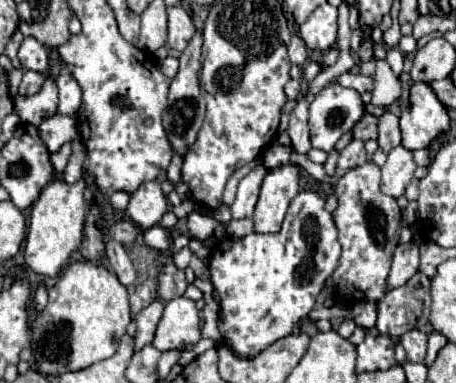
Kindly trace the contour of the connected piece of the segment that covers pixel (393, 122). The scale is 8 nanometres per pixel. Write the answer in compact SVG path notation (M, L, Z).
M385 111L379 117L379 147L389 153L393 147L401 145L401 129L399 129L399 117L395 117L393 113Z

